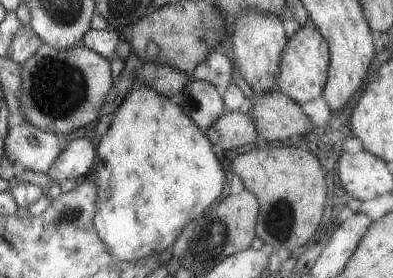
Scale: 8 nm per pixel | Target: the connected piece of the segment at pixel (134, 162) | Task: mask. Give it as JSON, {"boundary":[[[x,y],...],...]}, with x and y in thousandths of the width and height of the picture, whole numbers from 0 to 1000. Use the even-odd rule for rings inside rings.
{"boundary":[[[349,299],[338,324],[331,327],[310,360],[305,378],[290,403],[293,424],[288,428],[277,464],[252,504],[247,518],[242,561],[242,590],[224,626],[224,647],[242,658],[247,673],[244,712],[244,766],[239,777],[239,817],[249,835],[252,856],[260,863],[267,892],[300,932],[313,939],[351,939],[379,917],[405,917],[420,892],[438,885],[455,838],[478,809],[486,791],[501,788],[517,759],[527,755],[555,705],[573,694],[578,655],[565,590],[542,550],[539,511],[519,468],[511,468],[483,424],[476,417],[466,392],[433,363],[430,349],[405,338],[392,317],[382,309]]]}

